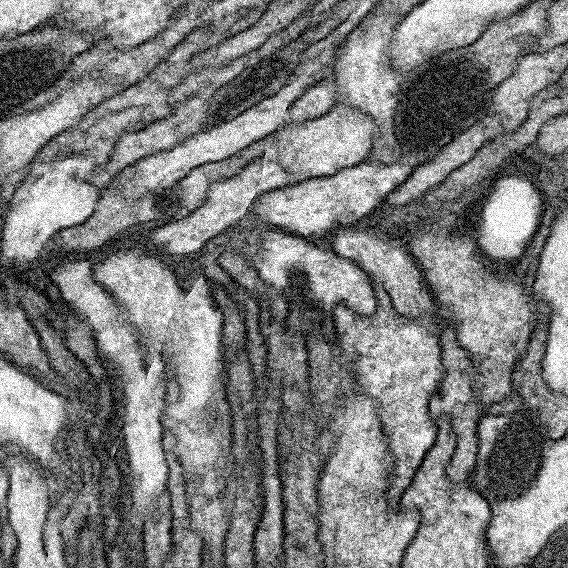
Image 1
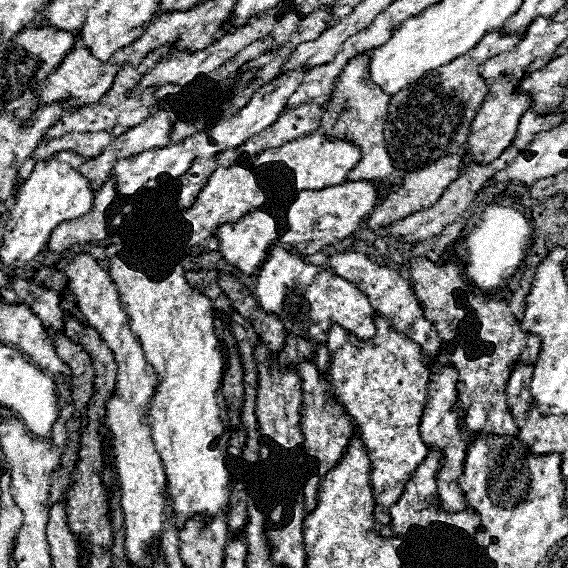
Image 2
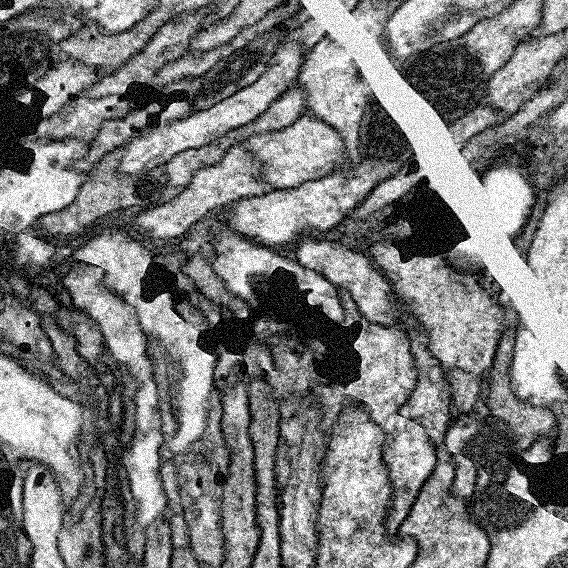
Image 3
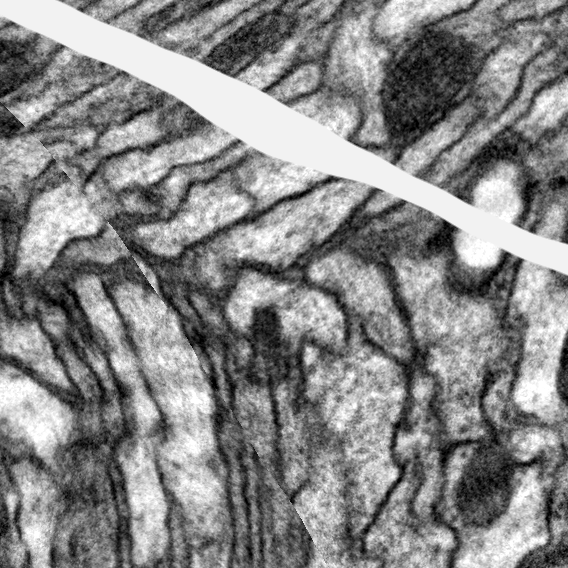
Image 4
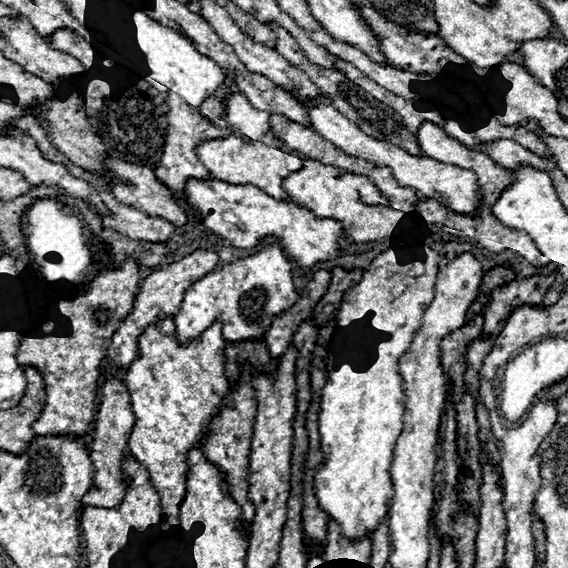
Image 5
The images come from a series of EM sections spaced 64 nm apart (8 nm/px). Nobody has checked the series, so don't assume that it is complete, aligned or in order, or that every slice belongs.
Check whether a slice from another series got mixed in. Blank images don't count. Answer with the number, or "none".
none

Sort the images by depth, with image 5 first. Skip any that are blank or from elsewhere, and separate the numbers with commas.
5, 2, 4, 1, 3

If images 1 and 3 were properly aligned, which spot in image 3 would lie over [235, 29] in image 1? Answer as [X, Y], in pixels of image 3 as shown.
[206, 22]

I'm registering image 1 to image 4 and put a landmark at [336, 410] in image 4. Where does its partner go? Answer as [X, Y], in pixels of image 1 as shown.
[370, 376]

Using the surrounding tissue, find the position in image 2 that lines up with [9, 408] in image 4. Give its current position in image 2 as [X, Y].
[0, 388]

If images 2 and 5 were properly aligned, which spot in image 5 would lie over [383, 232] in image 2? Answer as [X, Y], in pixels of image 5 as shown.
[168, 224]

